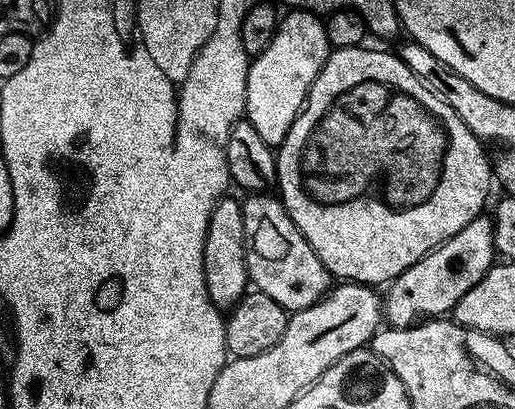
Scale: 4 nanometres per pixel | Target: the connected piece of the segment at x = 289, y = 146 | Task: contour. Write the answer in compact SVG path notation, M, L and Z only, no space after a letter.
M367 45L341 47L328 54L323 70L315 79L307 102L293 121L285 141L277 149L277 188L287 215L297 225L297 229L309 241L313 253L325 265L325 269L336 280L350 281L364 285L375 283L390 284L409 265L421 261L430 251L435 250L449 237L461 233L465 225L484 214L483 206L487 203L487 194L493 187L493 163L483 152L484 144L472 134L471 130L457 117L457 113L441 97L437 97L421 82L411 70L403 64L398 54L387 51L370 51Z

